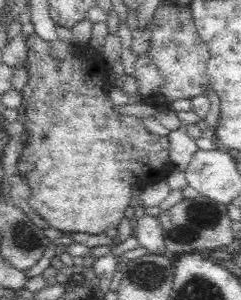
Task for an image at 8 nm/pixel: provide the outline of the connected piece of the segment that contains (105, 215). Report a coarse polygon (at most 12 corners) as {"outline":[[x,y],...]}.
{"outline":[[27,38],[16,175],[41,223],[117,228],[175,169],[92,47]]}

